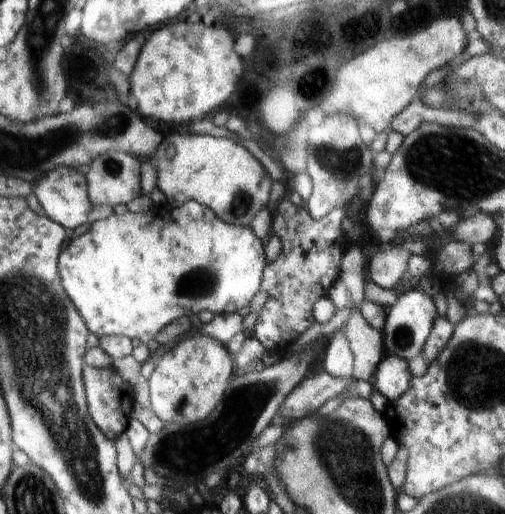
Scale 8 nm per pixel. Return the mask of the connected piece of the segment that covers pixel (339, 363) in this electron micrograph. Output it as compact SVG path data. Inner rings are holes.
M342 327L332 335L332 339L325 349L323 370L334 377L350 377L352 379L350 385L353 385L356 381L353 376L353 363L353 353L345 329Z

